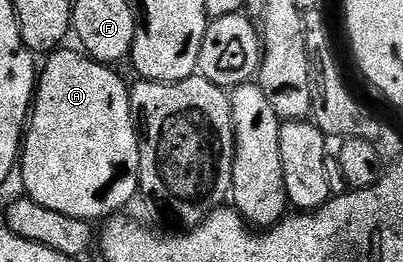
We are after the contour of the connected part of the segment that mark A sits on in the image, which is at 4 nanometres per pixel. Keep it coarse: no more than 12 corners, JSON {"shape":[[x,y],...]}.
{"shape":[[68,46],[39,69],[18,180],[70,218],[140,190],[132,93]]}

